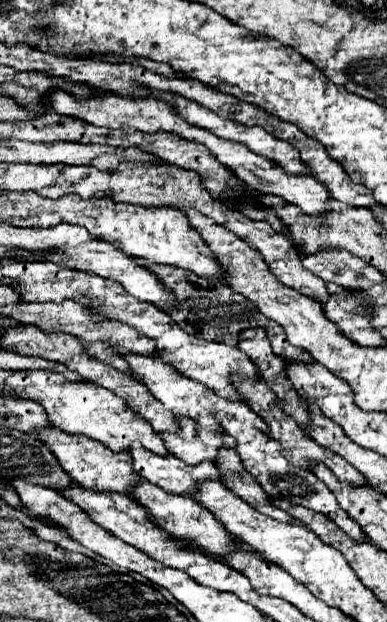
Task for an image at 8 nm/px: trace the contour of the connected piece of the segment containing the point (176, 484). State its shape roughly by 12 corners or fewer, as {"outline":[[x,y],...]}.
{"outline":[[131,446],[135,470],[171,494],[197,496],[221,480],[215,462],[189,466]]}

